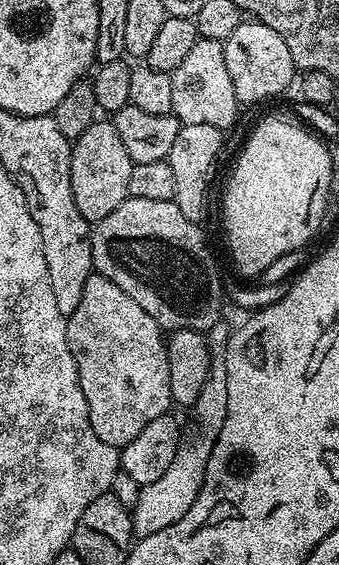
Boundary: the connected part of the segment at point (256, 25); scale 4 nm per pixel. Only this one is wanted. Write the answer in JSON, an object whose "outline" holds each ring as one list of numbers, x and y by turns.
{"outline":[[242,20,223,45,227,72,231,72,231,84,235,84,238,103,261,102,264,98,283,93,292,82,294,85,295,67,289,58,287,43,279,32,275,32,275,28,267,28,267,24,256,20]]}

